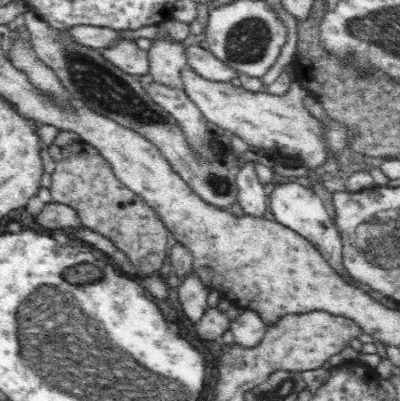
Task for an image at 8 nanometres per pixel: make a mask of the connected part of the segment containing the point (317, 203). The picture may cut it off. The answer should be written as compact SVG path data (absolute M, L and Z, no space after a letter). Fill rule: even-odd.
M288 182L275 187L268 200L269 208L271 208L271 212L279 224L298 232L307 241L311 241L311 244L325 258L325 261L329 262L336 272L342 276L343 281L347 282L347 285L358 288L355 280L352 280L351 276L348 276L348 273L344 271L343 241L336 221L327 212L323 200L315 192L300 183Z

